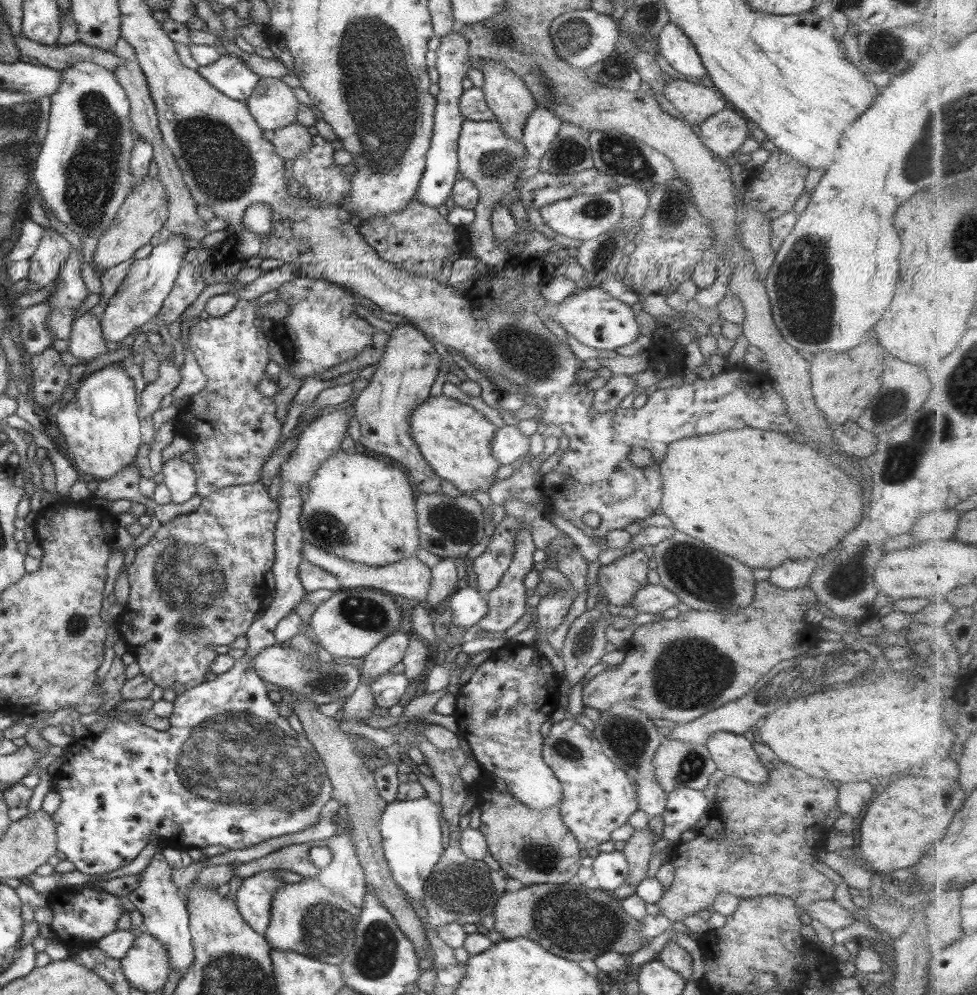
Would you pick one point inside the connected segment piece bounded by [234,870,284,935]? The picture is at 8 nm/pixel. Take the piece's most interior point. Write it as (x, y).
(253, 897)

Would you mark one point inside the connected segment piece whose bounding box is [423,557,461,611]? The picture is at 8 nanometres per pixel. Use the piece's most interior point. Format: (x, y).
(444, 579)

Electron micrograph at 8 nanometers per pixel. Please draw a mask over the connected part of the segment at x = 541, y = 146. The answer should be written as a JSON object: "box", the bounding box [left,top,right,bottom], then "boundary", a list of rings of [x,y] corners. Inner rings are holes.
{"box":[521,106,561,161],"boundary":[[[536,106],[529,113],[522,130],[521,141],[530,159],[536,161],[545,154],[551,142],[555,140],[561,123],[560,118],[547,107]]]}

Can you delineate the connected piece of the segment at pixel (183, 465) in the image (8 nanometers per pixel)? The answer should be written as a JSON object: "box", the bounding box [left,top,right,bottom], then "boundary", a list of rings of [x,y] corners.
{"box":[160,456,196,504],"boundary":[[[180,456],[164,460],[160,475],[162,484],[170,492],[171,503],[181,504],[196,495],[196,476],[192,466]]]}

